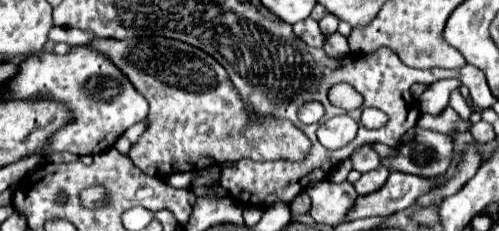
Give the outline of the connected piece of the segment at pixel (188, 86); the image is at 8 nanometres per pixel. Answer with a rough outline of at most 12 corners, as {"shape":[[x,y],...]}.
{"shape":[[166,37],[92,39],[150,103],[146,175],[304,161],[290,121],[250,119],[226,69]]}

